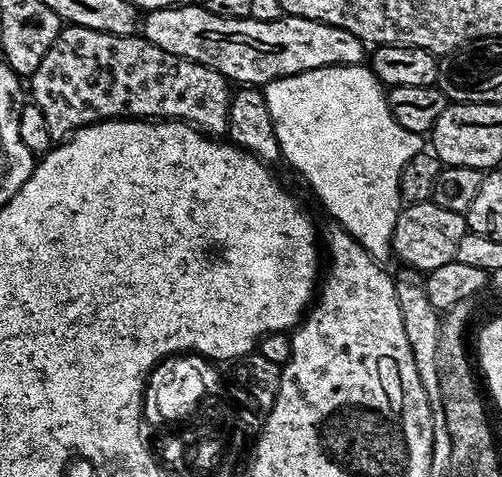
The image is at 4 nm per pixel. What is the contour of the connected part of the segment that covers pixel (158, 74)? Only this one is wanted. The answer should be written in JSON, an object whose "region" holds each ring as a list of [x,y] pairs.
{"region":[[[71,24],[61,29],[46,56],[42,56],[36,71],[30,75],[30,82],[31,101],[42,108],[42,116],[46,116],[46,125],[53,140],[63,140],[74,130],[81,130],[94,122],[106,122],[110,118],[175,120],[197,127],[209,136],[224,136],[228,132],[230,104],[234,97],[229,79],[218,71],[170,52],[162,52],[162,48],[150,44],[143,36],[107,34]]]}

